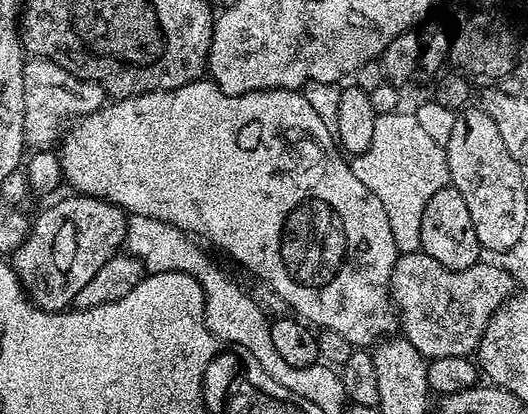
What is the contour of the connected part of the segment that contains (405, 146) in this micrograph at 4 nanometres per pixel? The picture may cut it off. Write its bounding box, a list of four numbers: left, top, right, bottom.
[349,112,450,253]

